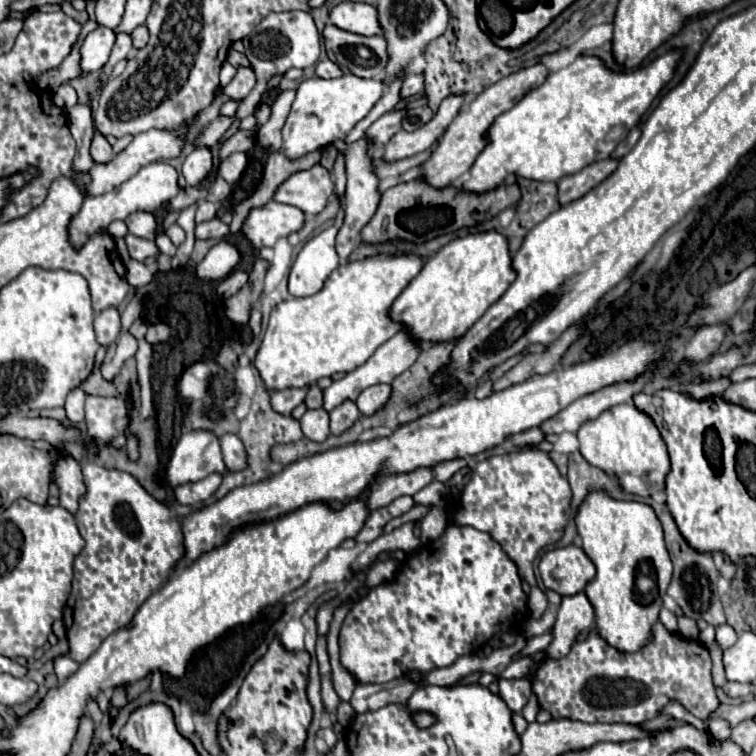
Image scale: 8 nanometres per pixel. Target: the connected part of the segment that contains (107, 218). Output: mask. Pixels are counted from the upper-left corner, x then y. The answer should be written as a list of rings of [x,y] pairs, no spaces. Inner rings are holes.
[[[152,162],[144,168],[140,168],[130,180],[126,180],[124,184],[120,184],[112,192],[106,192],[102,196],[90,198],[90,200],[84,200],[78,216],[74,216],[74,220],[70,224],[70,242],[76,248],[80,248],[86,242],[86,238],[92,236],[96,230],[108,228],[110,222],[124,220],[132,212],[156,212],[164,202],[174,198],[178,192],[180,192],[178,172],[166,162]]]

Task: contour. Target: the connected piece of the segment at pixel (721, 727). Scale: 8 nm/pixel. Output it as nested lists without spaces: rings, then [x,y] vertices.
[[[712,718],[712,720],[708,722],[708,730],[710,730],[710,734],[712,734],[714,738],[718,738],[718,740],[726,740],[726,738],[730,736],[730,732],[732,732],[728,720],[724,720],[724,718]]]

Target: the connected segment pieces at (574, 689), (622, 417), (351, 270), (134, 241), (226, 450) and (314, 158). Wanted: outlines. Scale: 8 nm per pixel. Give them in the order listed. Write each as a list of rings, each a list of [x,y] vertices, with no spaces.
[[[662,622],[652,626],[652,640],[640,648],[638,652],[620,652],[610,646],[598,632],[596,626],[590,628],[586,640],[574,644],[564,658],[546,658],[540,662],[534,678],[532,692],[538,696],[540,708],[548,710],[554,718],[570,718],[580,722],[624,722],[624,724],[640,724],[658,716],[662,706],[668,702],[680,702],[688,712],[696,718],[708,722],[710,714],[720,706],[716,698],[716,686],[712,682],[712,660],[706,646],[696,640],[682,638],[680,634],[668,632]]]
[[[618,404],[604,410],[598,418],[584,422],[578,428],[582,456],[618,478],[622,488],[632,494],[648,496],[664,490],[666,472],[670,472],[666,444],[654,424],[654,420],[638,410],[634,404]]]
[[[374,254],[364,260],[340,264],[324,288],[308,298],[280,302],[268,320],[268,328],[256,354],[256,368],[268,390],[302,388],[324,376],[352,372],[362,366],[378,346],[402,330],[388,312],[392,302],[422,270],[426,260],[418,254]]]
[[[126,234],[126,244],[128,244],[128,250],[130,250],[130,256],[138,262],[144,262],[148,258],[154,258],[158,254],[158,248],[154,242],[150,240],[142,240],[138,236],[130,236]]]
[[[224,434],[220,438],[220,448],[226,468],[242,468],[242,464],[246,464],[246,450],[236,434]]]
[[[316,150],[316,152],[308,154],[308,156],[304,156],[302,160],[286,160],[286,156],[282,156],[282,152],[270,154],[270,158],[266,162],[266,168],[264,168],[262,184],[258,186],[258,190],[250,198],[246,198],[244,202],[240,202],[234,208],[234,218],[232,218],[232,224],[230,224],[230,232],[236,234],[242,228],[242,224],[246,222],[252,208],[258,208],[258,206],[264,206],[266,202],[270,202],[276,188],[286,178],[290,178],[292,174],[296,174],[300,170],[312,168],[316,162],[320,162],[320,156],[322,156],[322,150]]]

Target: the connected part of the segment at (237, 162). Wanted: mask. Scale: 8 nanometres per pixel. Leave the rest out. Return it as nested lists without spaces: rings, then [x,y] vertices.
[[[234,152],[220,164],[220,176],[230,185],[236,185],[248,166],[246,152]]]

